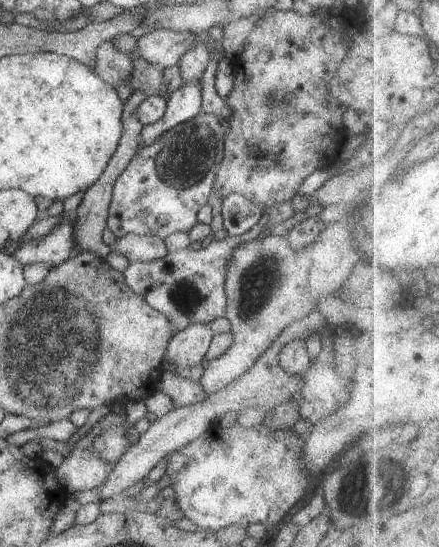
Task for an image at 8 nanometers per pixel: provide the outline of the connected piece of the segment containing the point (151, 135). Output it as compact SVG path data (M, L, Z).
M201 81L191 84L182 84L179 89L167 99L165 114L154 123L143 126L139 145L143 148L151 146L158 138L178 124L194 119L194 116L202 114Z

